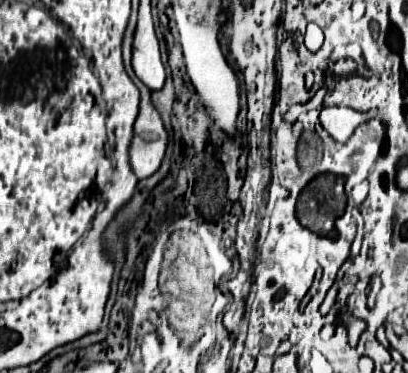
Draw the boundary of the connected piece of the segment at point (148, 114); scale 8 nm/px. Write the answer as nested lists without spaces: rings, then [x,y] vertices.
[[[128,62],[126,72],[140,90],[140,112],[138,120],[134,122],[134,136],[130,142],[130,168],[134,168],[134,174],[142,180],[152,176],[164,158],[166,130],[160,114],[150,102],[150,90],[136,78]]]

